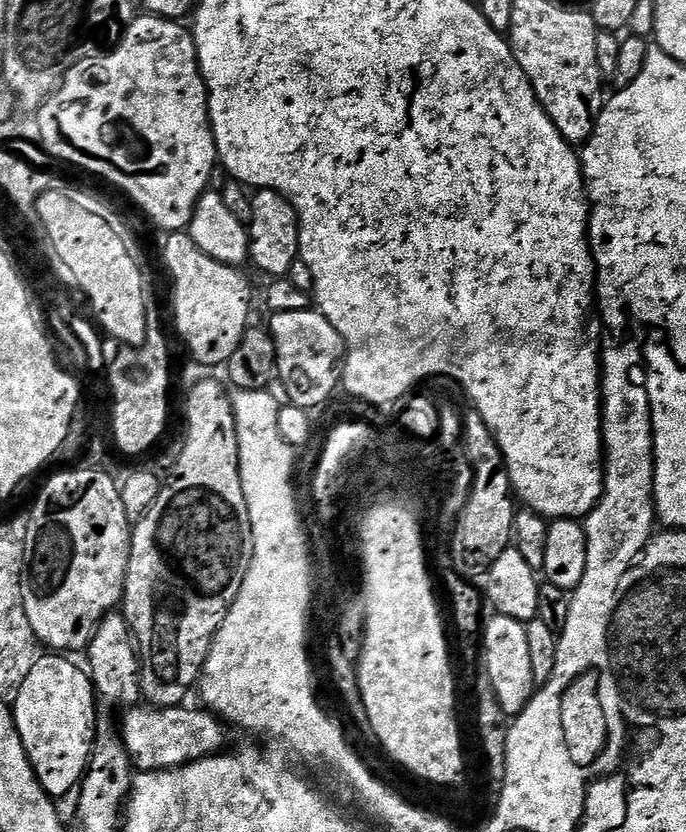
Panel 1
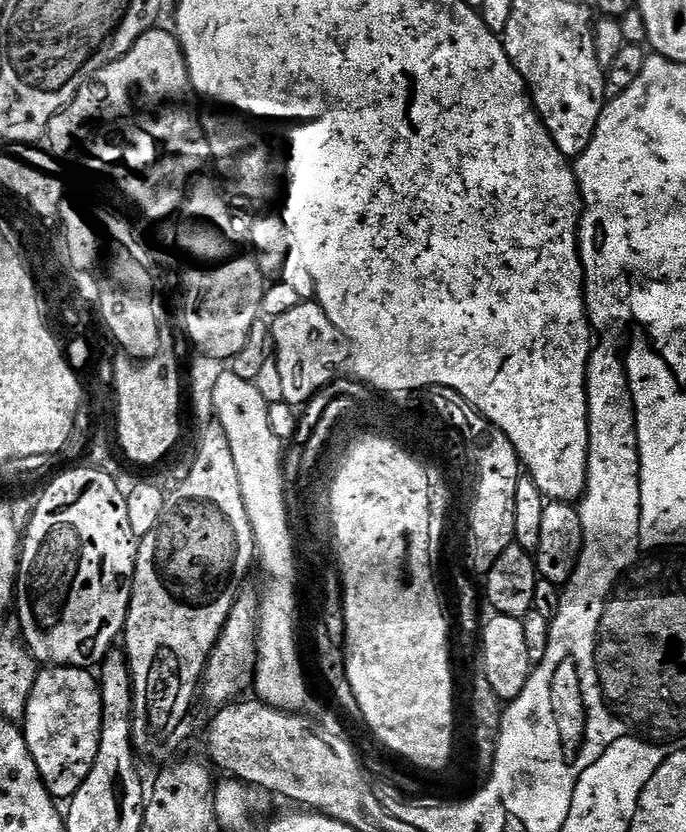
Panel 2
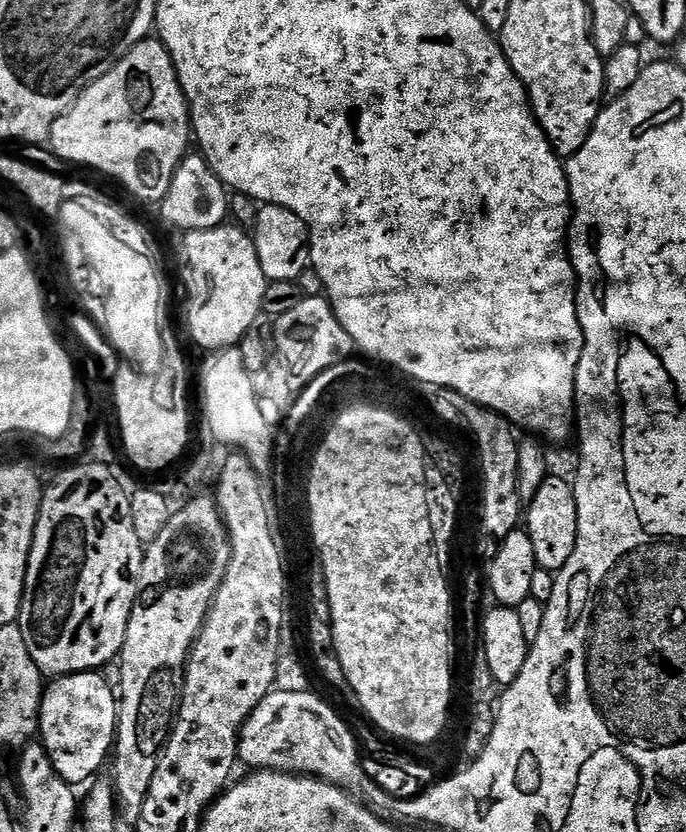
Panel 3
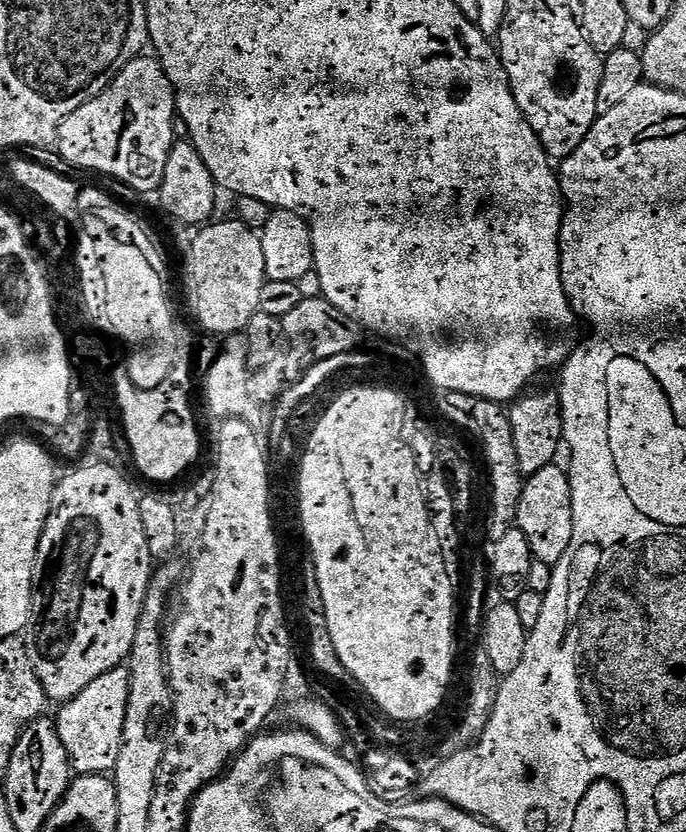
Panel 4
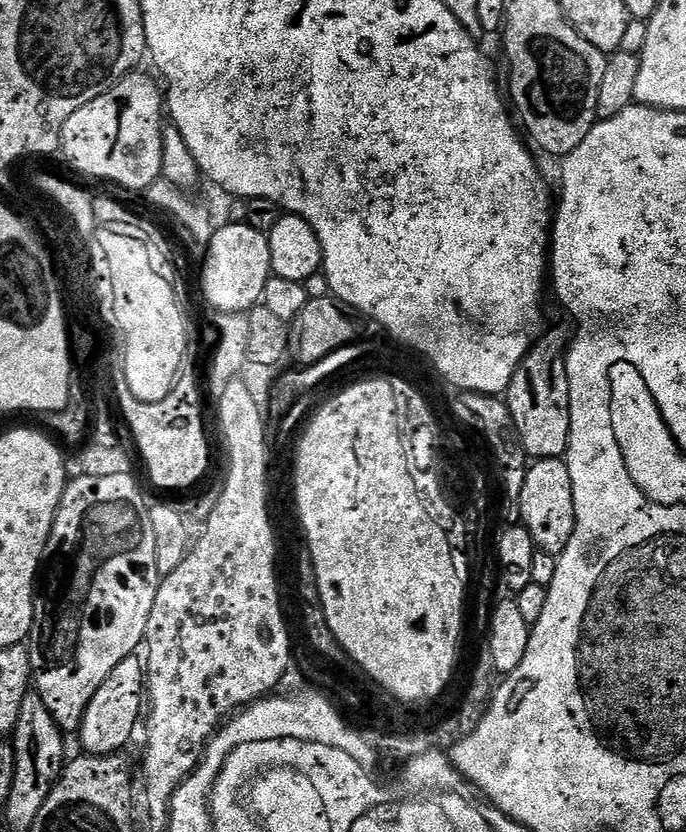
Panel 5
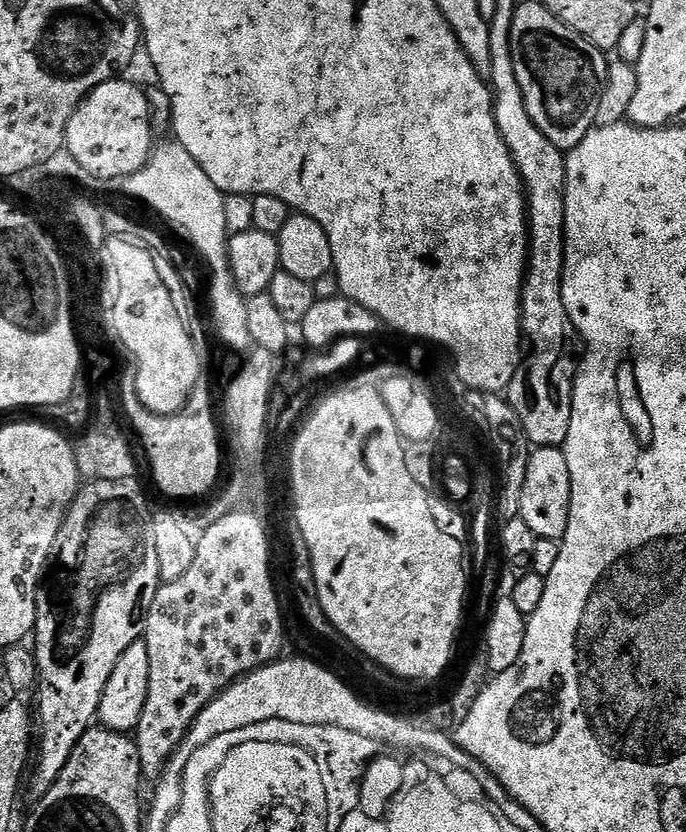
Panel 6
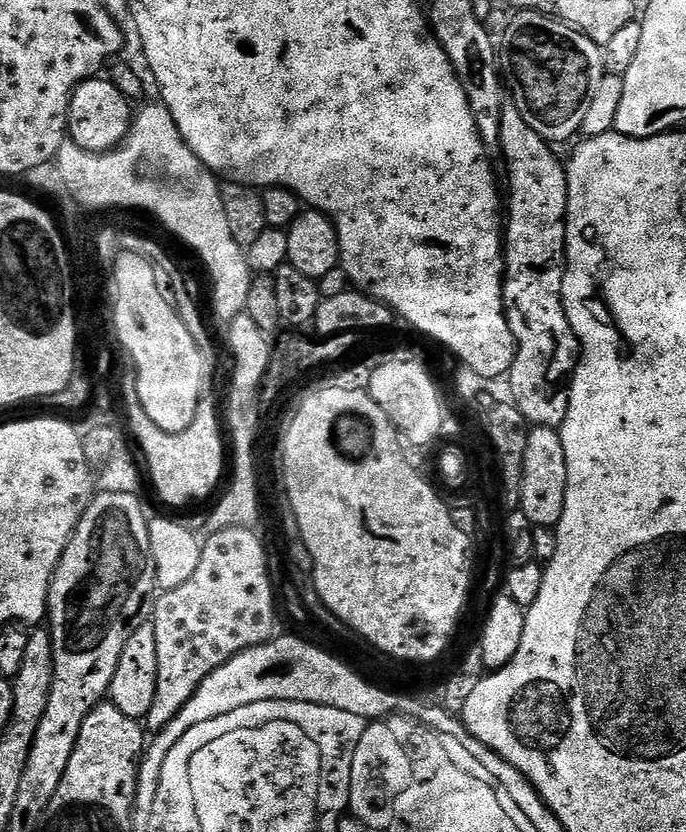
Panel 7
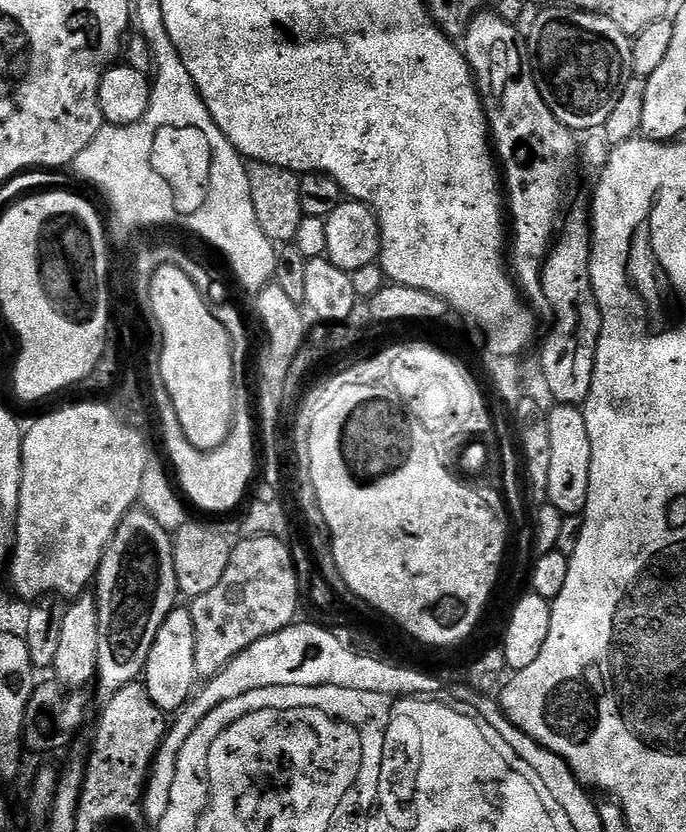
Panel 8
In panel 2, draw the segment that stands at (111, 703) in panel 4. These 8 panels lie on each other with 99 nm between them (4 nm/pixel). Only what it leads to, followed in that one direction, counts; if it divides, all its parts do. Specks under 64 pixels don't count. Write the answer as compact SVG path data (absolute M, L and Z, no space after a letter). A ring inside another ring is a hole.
M44 666L37 671L26 702L22 731L38 774L57 801L71 801L78 786L86 782L86 774L90 774L90 766L94 766L94 758L98 758L101 730L100 686L89 669Z

